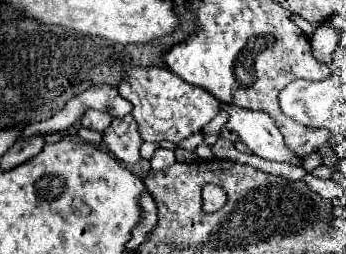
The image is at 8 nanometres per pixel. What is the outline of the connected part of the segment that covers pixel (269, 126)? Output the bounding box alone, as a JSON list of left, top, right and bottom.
[221,105,301,165]

